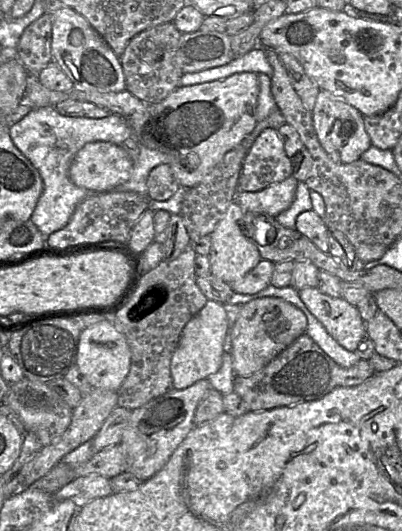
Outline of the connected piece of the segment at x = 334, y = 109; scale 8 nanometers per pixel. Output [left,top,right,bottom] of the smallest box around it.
[312,90,372,164]

